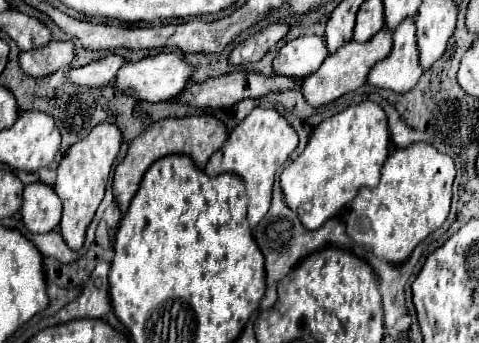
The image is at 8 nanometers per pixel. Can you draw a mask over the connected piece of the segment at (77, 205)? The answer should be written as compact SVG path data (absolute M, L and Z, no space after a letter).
M109 122L99 124L99 126L95 126L95 130L91 130L91 134L87 138L75 142L75 146L71 146L65 152L65 156L57 168L57 180L55 180L53 188L63 202L63 218L59 224L59 232L63 234L63 240L67 242L67 246L71 246L71 250L79 250L83 246L85 230L87 230L89 222L93 220L99 202L103 200L107 178L109 178L111 166L119 154L119 146L121 146L119 128L111 126Z

